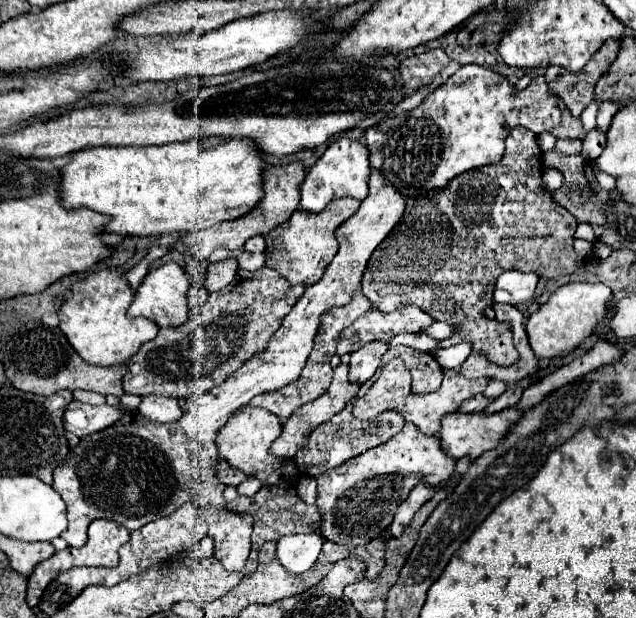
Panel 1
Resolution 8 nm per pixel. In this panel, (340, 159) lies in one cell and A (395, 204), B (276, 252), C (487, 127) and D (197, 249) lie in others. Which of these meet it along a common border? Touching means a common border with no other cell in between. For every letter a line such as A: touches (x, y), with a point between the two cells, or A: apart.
A: touches (367, 186)
B: touches (327, 204)
C: touches (368, 153)
D: touches (299, 189)

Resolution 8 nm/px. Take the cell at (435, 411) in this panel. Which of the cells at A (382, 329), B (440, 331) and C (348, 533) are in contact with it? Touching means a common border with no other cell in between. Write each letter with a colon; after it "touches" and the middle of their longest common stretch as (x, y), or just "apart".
A: apart
B: apart
C: touches (419, 429)

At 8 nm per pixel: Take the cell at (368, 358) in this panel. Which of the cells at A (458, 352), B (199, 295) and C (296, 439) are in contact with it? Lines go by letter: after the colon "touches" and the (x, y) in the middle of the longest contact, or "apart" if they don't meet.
A: apart
B: apart
C: touches (348, 376)

